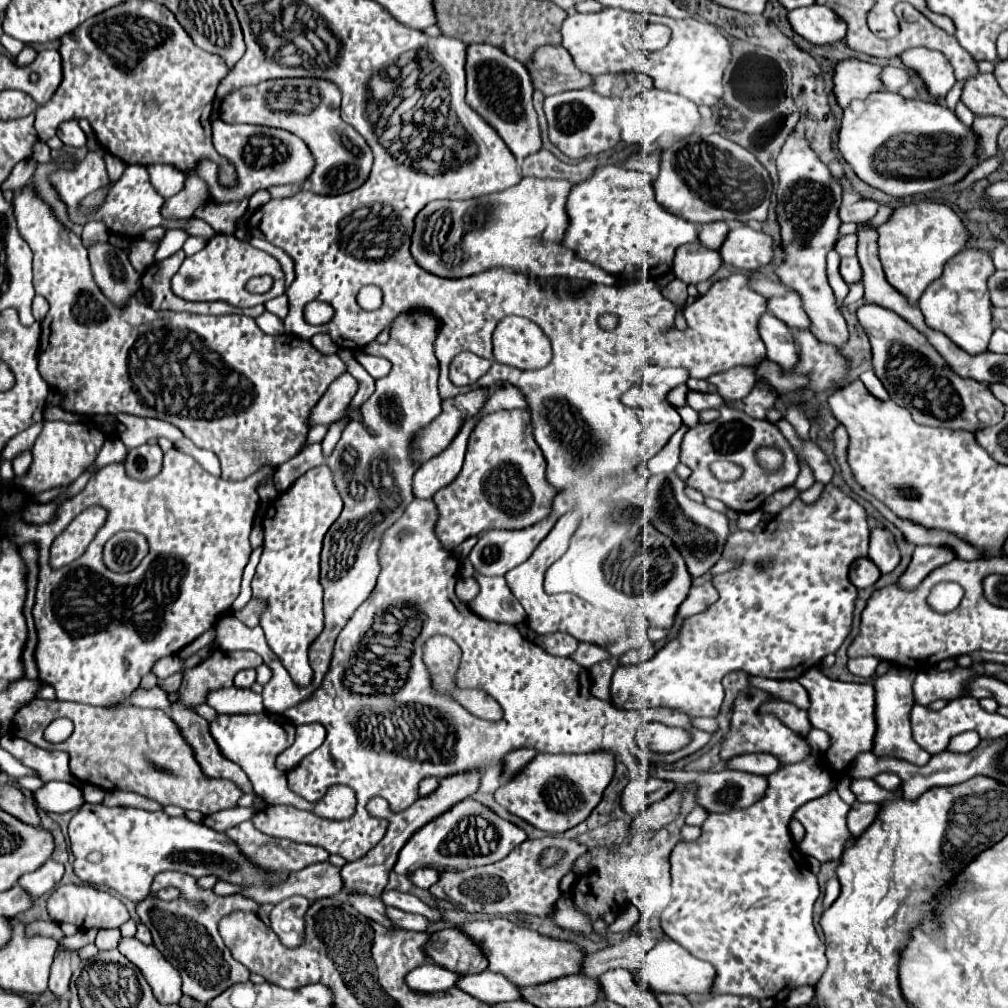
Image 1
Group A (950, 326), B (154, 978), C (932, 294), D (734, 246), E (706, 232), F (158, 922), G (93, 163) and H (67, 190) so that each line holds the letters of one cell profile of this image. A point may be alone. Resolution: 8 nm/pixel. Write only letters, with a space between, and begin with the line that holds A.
A C
B
D
E
F
G H

